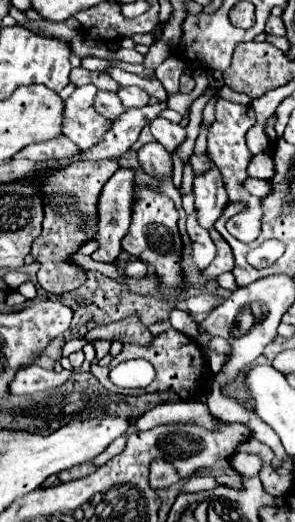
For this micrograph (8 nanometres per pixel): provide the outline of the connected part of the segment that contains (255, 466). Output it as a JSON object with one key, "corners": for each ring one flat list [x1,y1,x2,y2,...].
{"corners":[[238,452,230,458,230,465,242,475,258,475,260,459,254,454]]}

